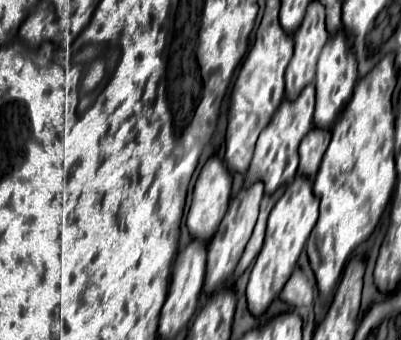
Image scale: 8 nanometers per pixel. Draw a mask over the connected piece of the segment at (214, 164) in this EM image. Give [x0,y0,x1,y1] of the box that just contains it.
[187,157,231,243]

